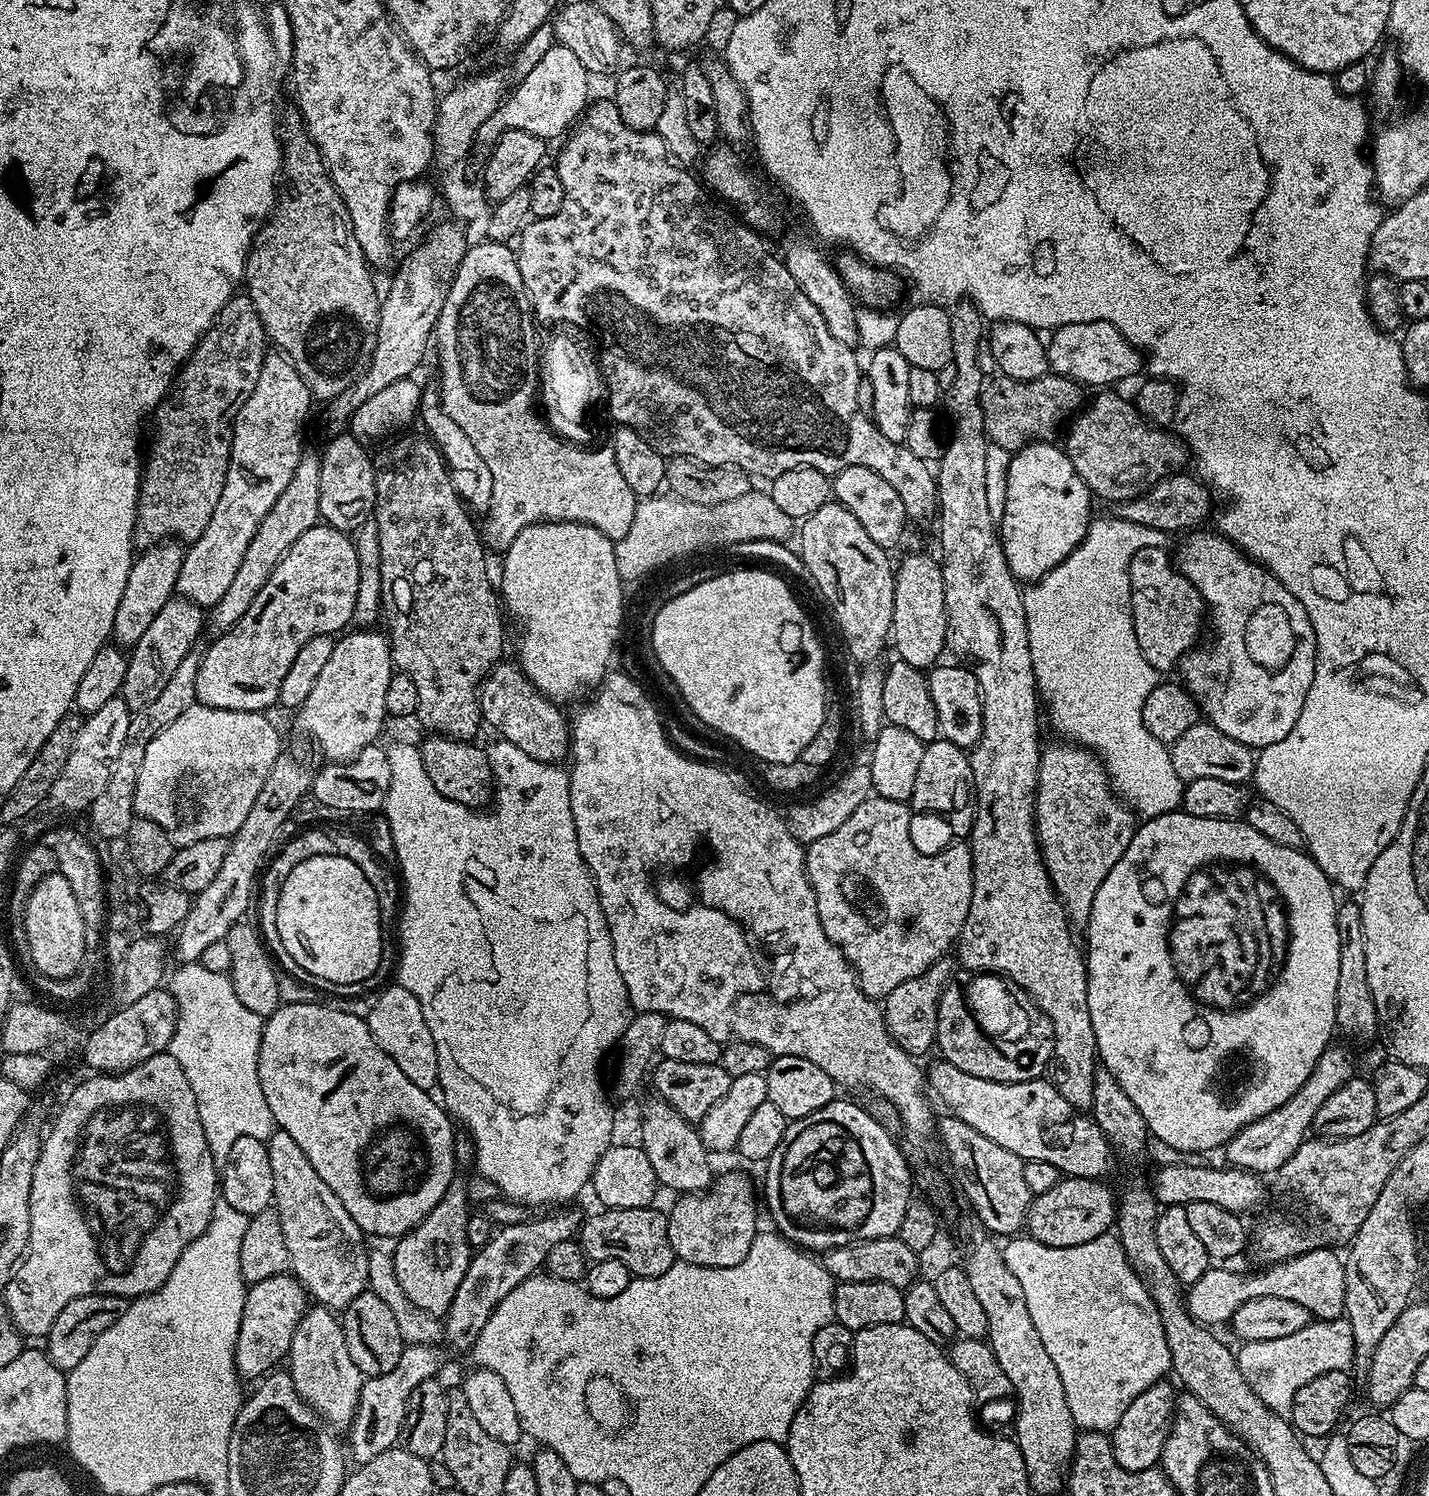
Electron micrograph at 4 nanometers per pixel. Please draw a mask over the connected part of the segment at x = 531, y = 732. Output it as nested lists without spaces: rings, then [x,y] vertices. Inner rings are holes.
[[[501,662],[492,667],[481,682],[480,715],[483,723],[496,728],[496,736],[502,740],[514,742],[518,750],[526,750],[530,758],[538,758],[538,762],[560,764],[569,755],[572,747],[572,730],[569,717],[560,713],[561,705],[541,694],[526,674],[520,669],[519,663]]]

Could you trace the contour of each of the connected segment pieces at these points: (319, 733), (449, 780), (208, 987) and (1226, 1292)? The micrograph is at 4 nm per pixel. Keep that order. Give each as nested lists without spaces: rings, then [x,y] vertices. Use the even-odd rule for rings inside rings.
[[[352,630],[336,640],[326,667],[318,674],[306,702],[295,713],[297,726],[324,751],[325,761],[353,760],[367,744],[381,739],[380,731],[388,716],[386,688],[394,665],[387,635],[376,631]]]
[[[428,734],[425,737],[424,741],[419,741],[418,747],[422,766],[426,766],[426,774],[430,774],[430,782],[434,782],[434,790],[438,790],[438,794],[442,794],[467,808],[480,810],[491,805],[494,800],[494,777],[487,751],[483,747],[480,749],[472,740],[456,740],[452,736],[439,734]]]
[[[198,962],[180,964],[177,969],[170,976],[170,991],[176,1003],[176,1029],[167,1053],[178,1062],[178,1066],[182,1066],[186,1082],[190,1082],[190,1090],[194,1090],[194,1098],[198,1102],[198,1118],[202,1118],[202,1130],[206,1134],[210,1154],[216,1165],[222,1166],[228,1160],[230,1146],[234,1146],[238,1138],[267,1138],[274,1131],[270,1106],[266,1106],[262,1082],[258,1082],[258,1050],[262,1042],[264,1020],[242,1006],[238,994],[234,994],[231,975],[214,974],[214,970],[206,970],[206,966]]]
[[[1315,1248],[1303,1252],[1287,1266],[1269,1264],[1264,1272],[1252,1272],[1243,1276],[1240,1272],[1231,1272],[1228,1266],[1212,1266],[1198,1282],[1187,1289],[1186,1303],[1188,1313],[1198,1323],[1205,1326],[1227,1325],[1234,1310],[1254,1298],[1290,1298],[1298,1306],[1306,1306],[1316,1320],[1338,1320],[1344,1316],[1344,1261],[1335,1256],[1332,1248]]]

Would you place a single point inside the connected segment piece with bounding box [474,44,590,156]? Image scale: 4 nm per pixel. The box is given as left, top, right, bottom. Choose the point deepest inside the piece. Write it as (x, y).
(550, 99)

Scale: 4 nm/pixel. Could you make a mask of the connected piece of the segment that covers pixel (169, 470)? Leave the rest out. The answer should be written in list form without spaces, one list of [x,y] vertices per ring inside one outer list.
[[[246,294],[233,295],[216,315],[216,320],[208,327],[204,337],[198,341],[196,349],[176,377],[172,391],[156,407],[151,417],[152,449],[149,452],[147,449],[142,464],[140,497],[136,507],[134,540],[137,545],[151,546],[173,538],[180,542],[191,542],[200,537],[206,526],[210,526],[214,506],[218,506],[218,498],[222,498],[222,486],[232,449],[232,421],[250,394],[254,394],[254,386],[258,383],[258,374],[266,355],[264,344],[264,327],[250,298]]]

